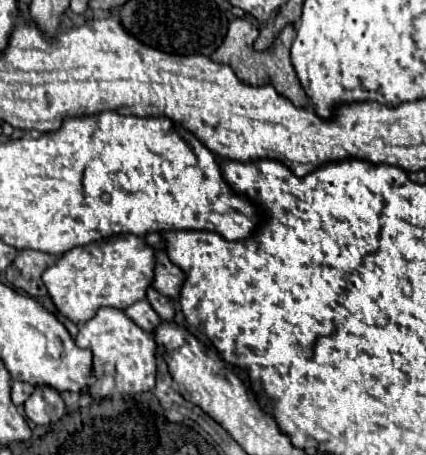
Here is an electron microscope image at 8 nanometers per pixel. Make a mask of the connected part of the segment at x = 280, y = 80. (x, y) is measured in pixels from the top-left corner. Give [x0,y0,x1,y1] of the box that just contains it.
[212,19,308,107]

